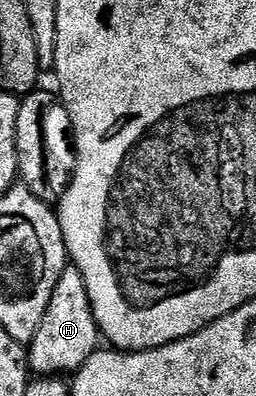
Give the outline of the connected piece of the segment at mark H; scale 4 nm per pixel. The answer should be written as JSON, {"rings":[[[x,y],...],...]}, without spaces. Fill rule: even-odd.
{"rings":[[[74,266],[65,267],[58,278],[58,286],[54,286],[54,294],[50,298],[50,306],[46,306],[46,314],[42,318],[42,326],[38,326],[38,334],[34,334],[31,344],[27,345],[28,367],[37,377],[75,374],[79,368],[101,347],[100,327],[96,324],[94,310],[90,306],[90,294],[86,290],[86,278]]]}

